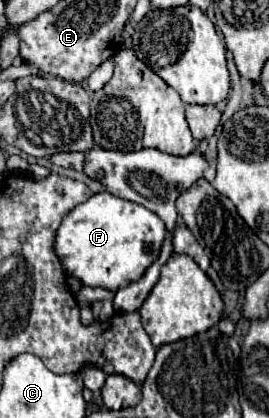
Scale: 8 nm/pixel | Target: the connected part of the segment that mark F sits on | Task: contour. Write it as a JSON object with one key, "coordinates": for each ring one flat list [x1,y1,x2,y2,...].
{"coordinates":[[104,191,92,195,62,219,56,231,56,255,64,269,84,285,118,291,138,281,156,261,164,237,166,227,156,213]]}

